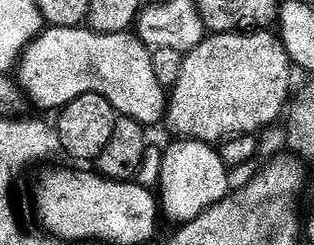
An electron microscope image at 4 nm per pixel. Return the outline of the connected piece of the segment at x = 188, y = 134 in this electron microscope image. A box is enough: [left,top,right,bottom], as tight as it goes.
[165,31,293,143]

